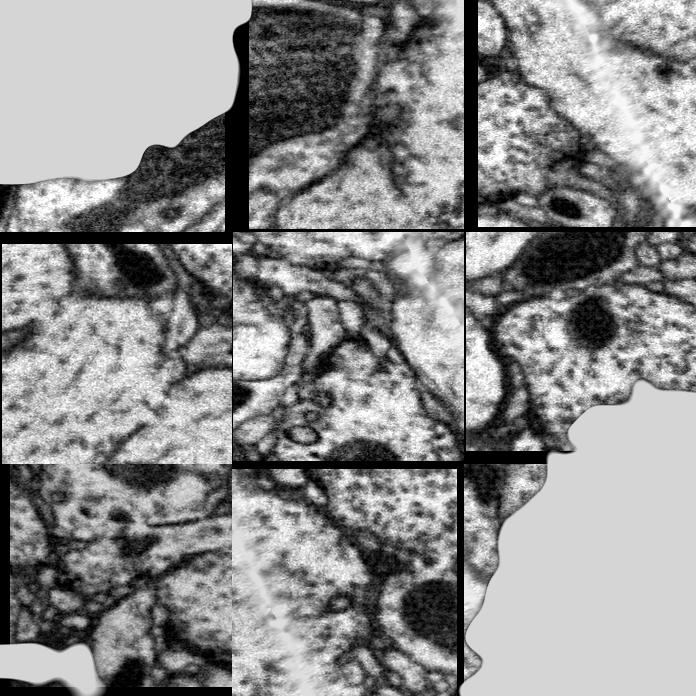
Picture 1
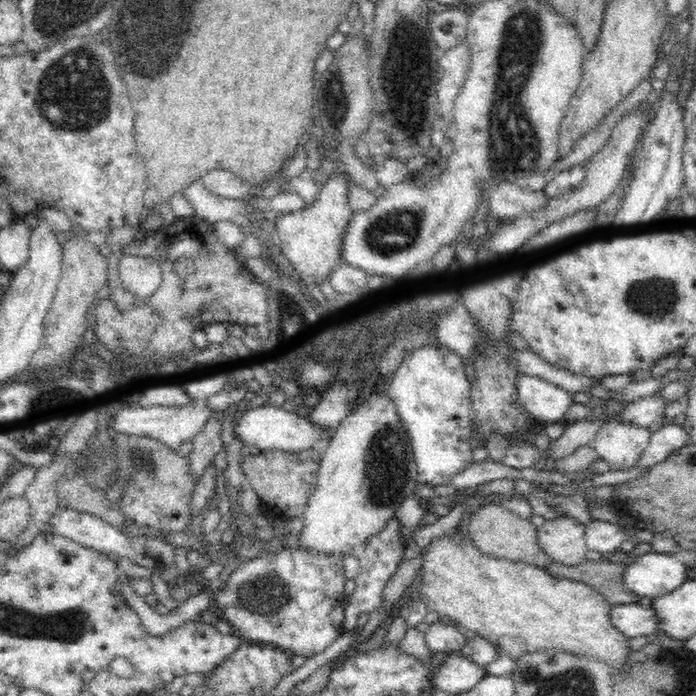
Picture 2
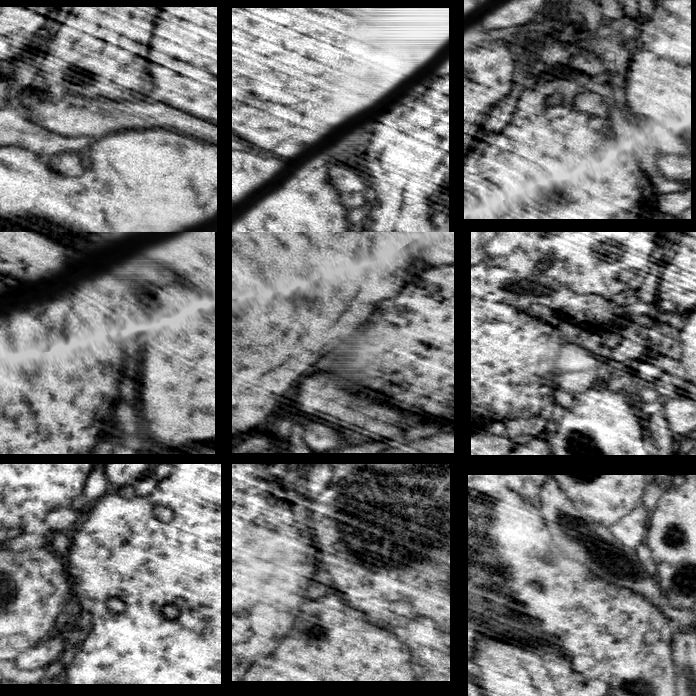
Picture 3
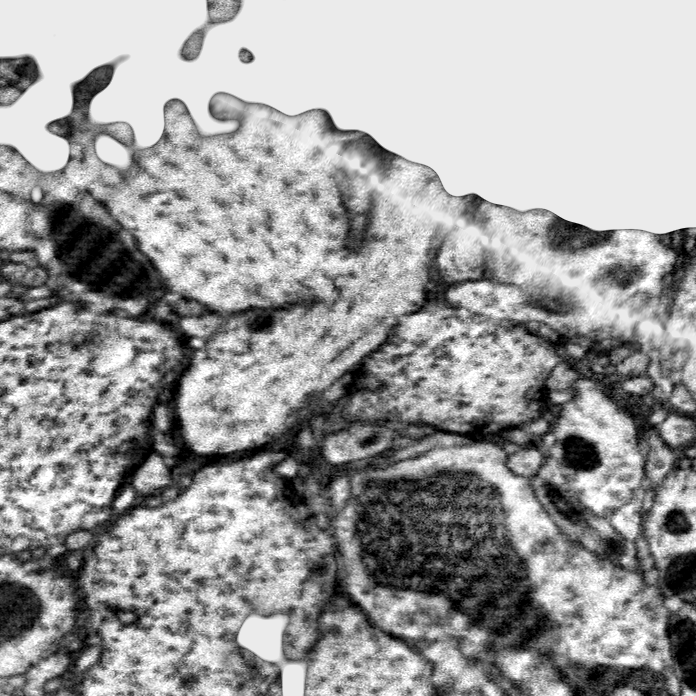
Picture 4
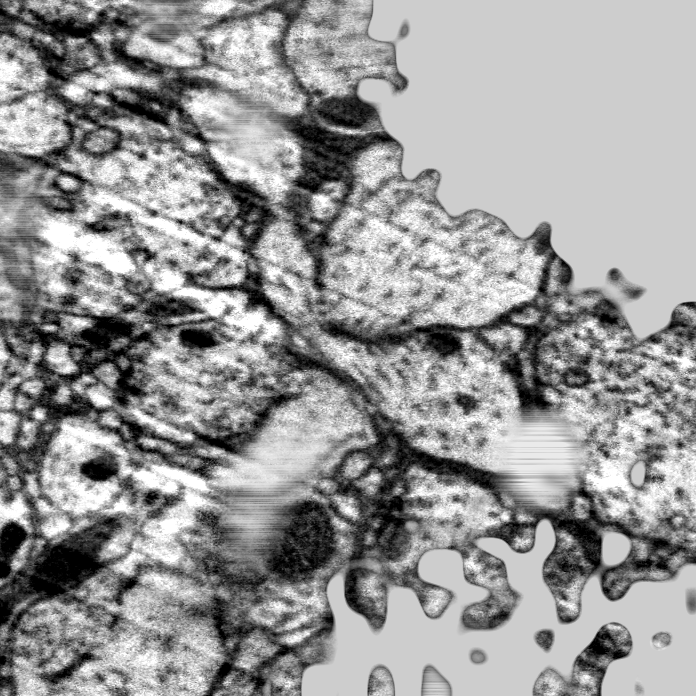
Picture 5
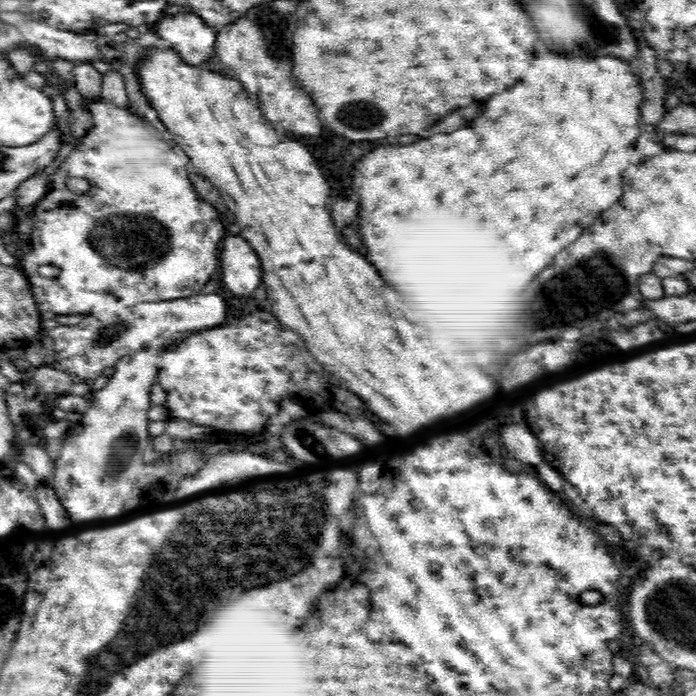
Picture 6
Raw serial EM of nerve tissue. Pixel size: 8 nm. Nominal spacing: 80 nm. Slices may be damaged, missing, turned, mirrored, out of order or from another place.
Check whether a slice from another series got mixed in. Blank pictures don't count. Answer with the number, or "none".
2

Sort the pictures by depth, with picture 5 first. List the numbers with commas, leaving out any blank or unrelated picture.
5, 3, 4, 1, 6

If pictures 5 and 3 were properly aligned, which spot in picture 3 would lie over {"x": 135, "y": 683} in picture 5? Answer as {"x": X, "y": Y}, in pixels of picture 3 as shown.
{"x": 552, "y": 691}

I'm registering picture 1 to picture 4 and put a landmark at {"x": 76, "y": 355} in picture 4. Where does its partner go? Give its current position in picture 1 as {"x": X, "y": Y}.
{"x": 609, "y": 336}

